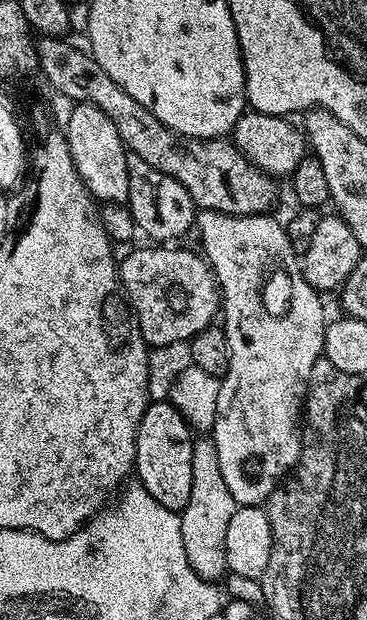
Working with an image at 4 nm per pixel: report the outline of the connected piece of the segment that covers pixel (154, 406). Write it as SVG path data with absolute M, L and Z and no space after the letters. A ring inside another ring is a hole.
M149 401L144 415L140 417L136 433L135 477L140 485L166 508L182 511L190 500L190 456L194 431L183 416L176 411L171 401Z

